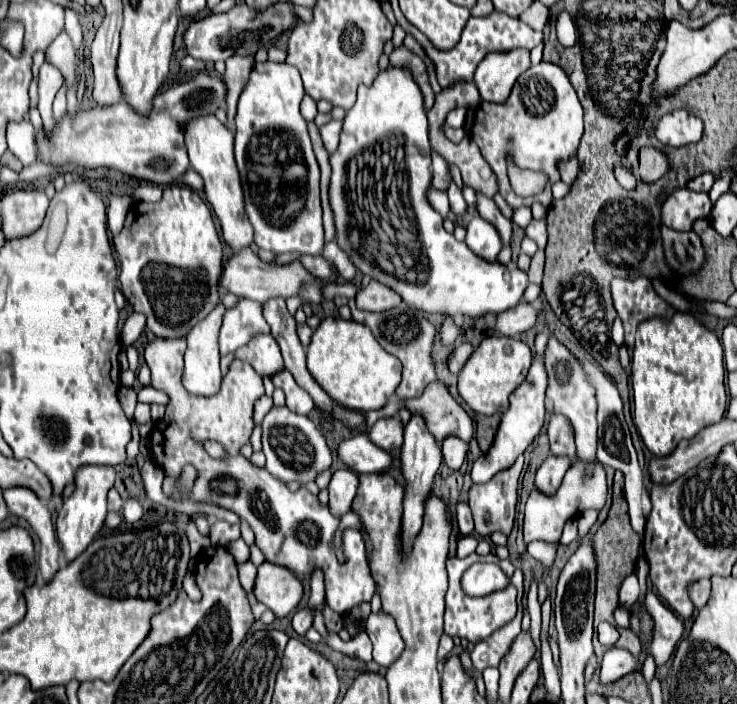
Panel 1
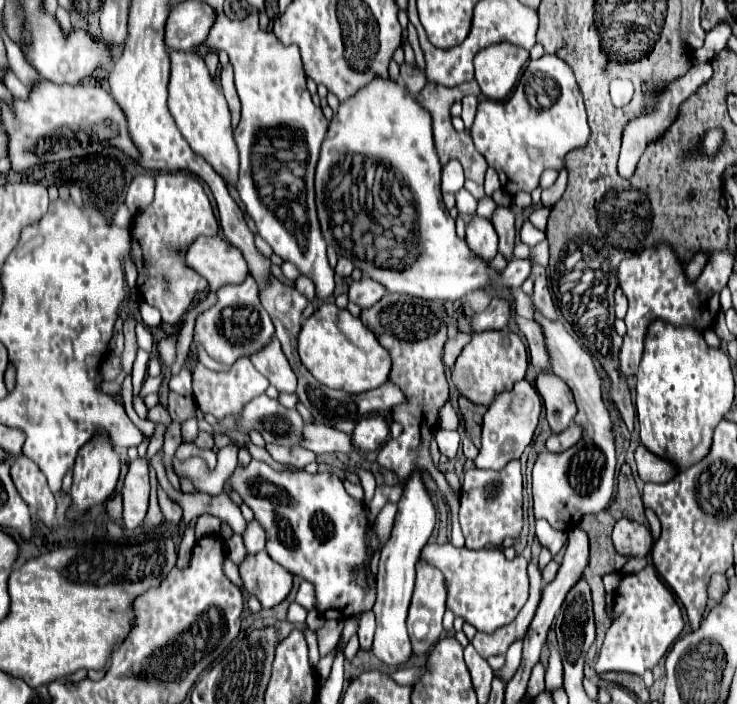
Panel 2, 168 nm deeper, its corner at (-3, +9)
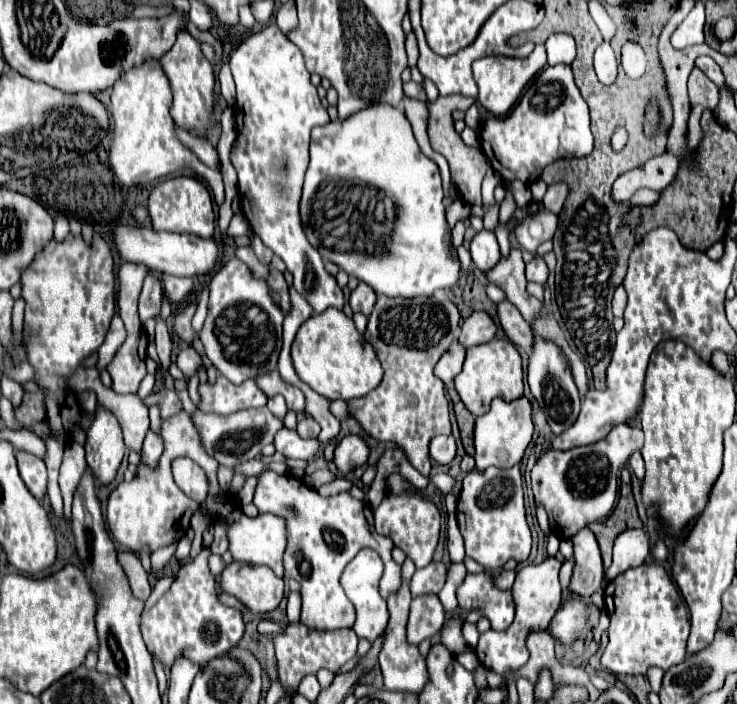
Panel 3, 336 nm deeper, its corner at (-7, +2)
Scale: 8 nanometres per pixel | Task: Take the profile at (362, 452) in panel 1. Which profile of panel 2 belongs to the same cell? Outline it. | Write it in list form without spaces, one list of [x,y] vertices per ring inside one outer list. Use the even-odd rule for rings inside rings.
[[[320,423],[306,425],[302,429],[300,447],[310,449],[316,455],[322,455],[322,453],[328,453],[328,451],[336,451],[336,453],[338,451],[340,453],[354,451],[352,445],[350,445],[350,435],[346,435],[342,431],[336,431],[330,425],[320,425]]]

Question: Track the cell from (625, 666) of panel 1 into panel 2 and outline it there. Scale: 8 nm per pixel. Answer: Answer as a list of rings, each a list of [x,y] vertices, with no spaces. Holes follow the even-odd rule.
[[[648,565],[638,573],[622,575],[612,613],[612,625],[606,631],[602,649],[596,659],[598,673],[626,671],[634,675],[644,675],[646,669],[654,669],[658,665],[658,661],[668,653],[668,649],[674,645],[684,629],[680,605],[660,581],[654,565]]]

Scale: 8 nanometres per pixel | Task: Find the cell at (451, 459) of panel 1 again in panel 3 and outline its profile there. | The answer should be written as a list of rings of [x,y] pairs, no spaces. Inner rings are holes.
[[[436,436],[430,442],[430,456],[438,464],[450,464],[456,456],[456,440],[454,436]]]

